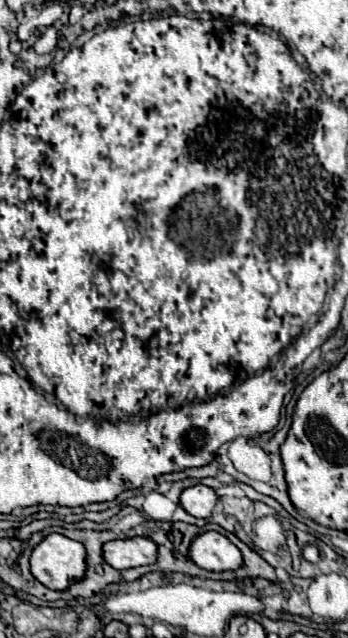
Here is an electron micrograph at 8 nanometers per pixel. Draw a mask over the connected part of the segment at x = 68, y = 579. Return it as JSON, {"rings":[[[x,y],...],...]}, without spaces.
{"rings":[[[45,536],[31,552],[31,574],[51,590],[65,590],[85,572],[85,548],[63,536]]]}

